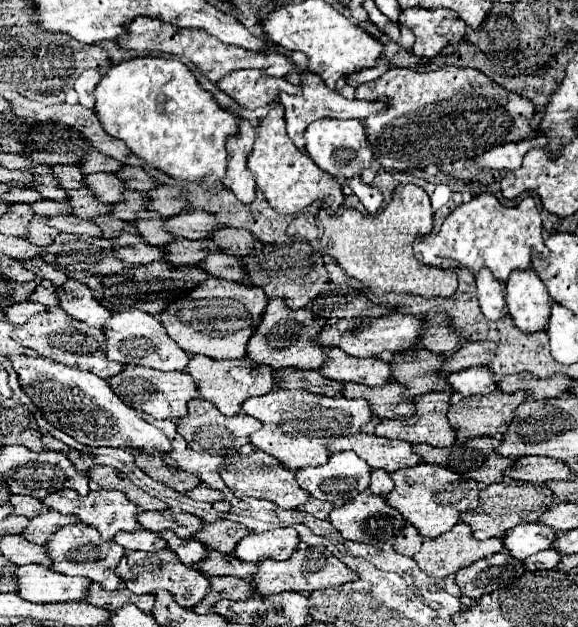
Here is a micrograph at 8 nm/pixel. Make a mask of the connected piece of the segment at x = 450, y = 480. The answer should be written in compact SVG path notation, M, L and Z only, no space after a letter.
M418 463L410 469L400 469L392 473L394 491L386 495L390 507L398 509L408 523L412 523L422 535L438 537L450 527L460 523L460 515L478 505L478 483L474 479L464 479L448 471L446 467L434 463Z

